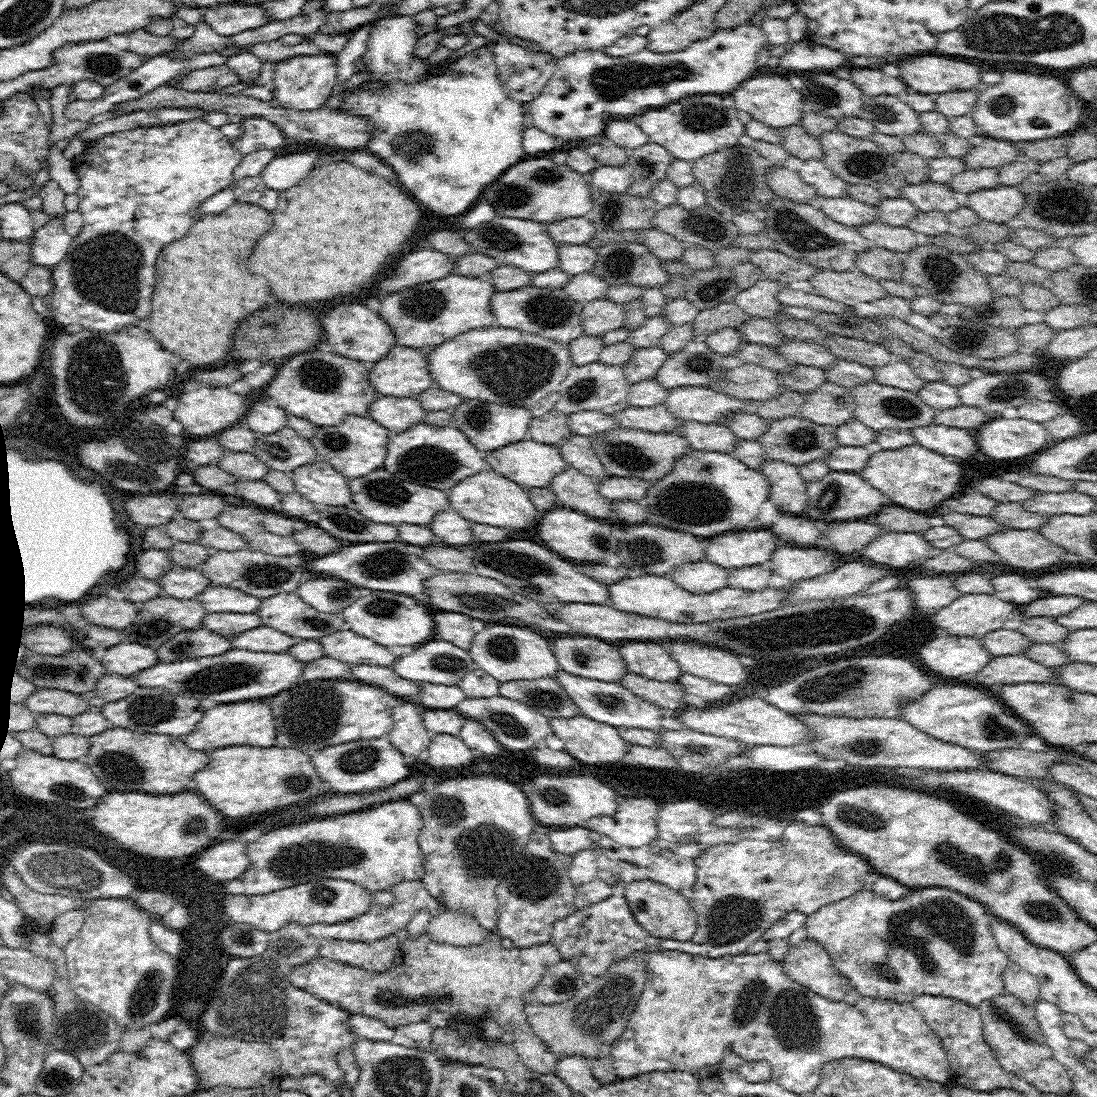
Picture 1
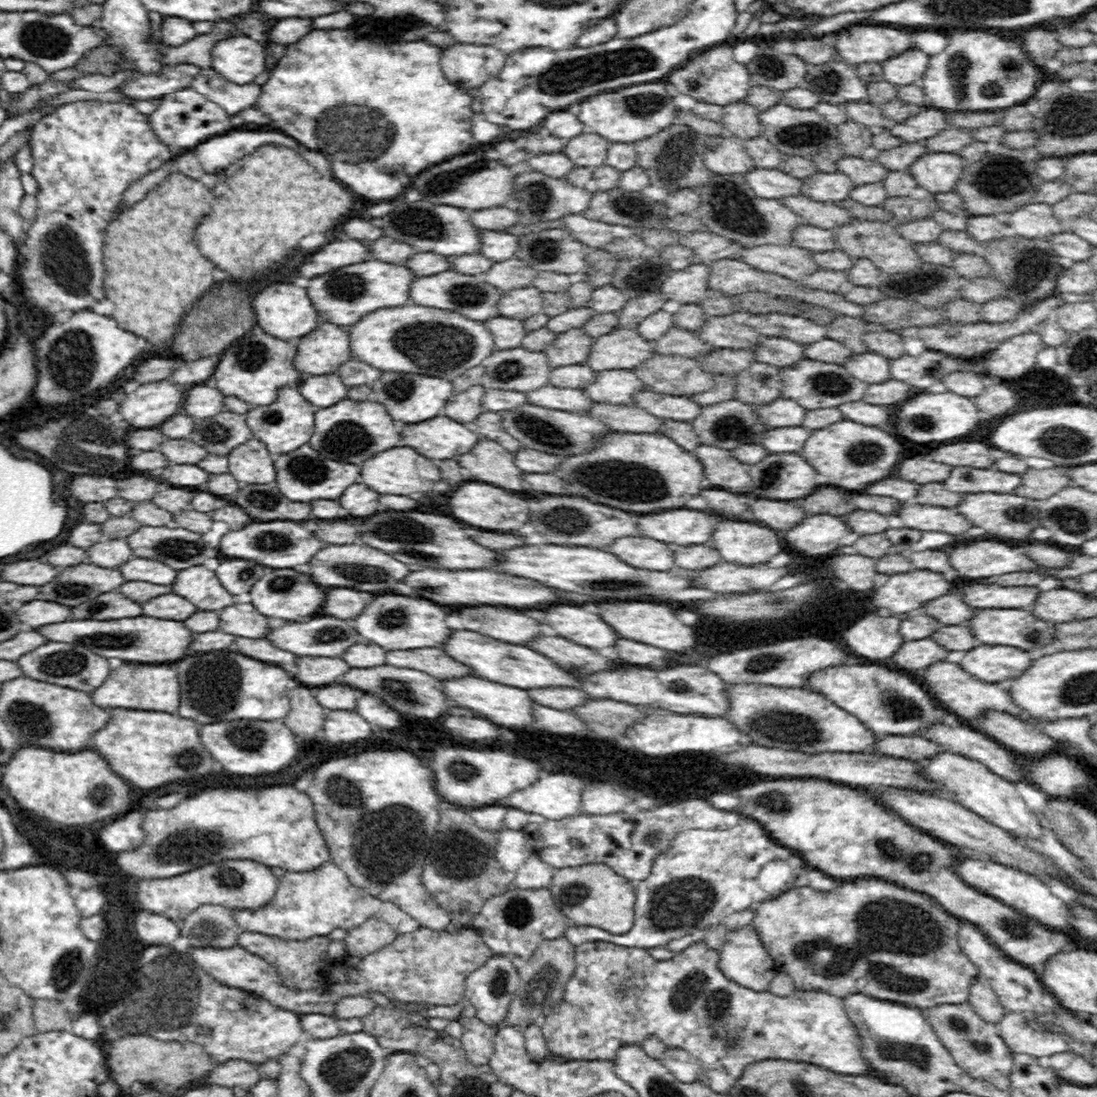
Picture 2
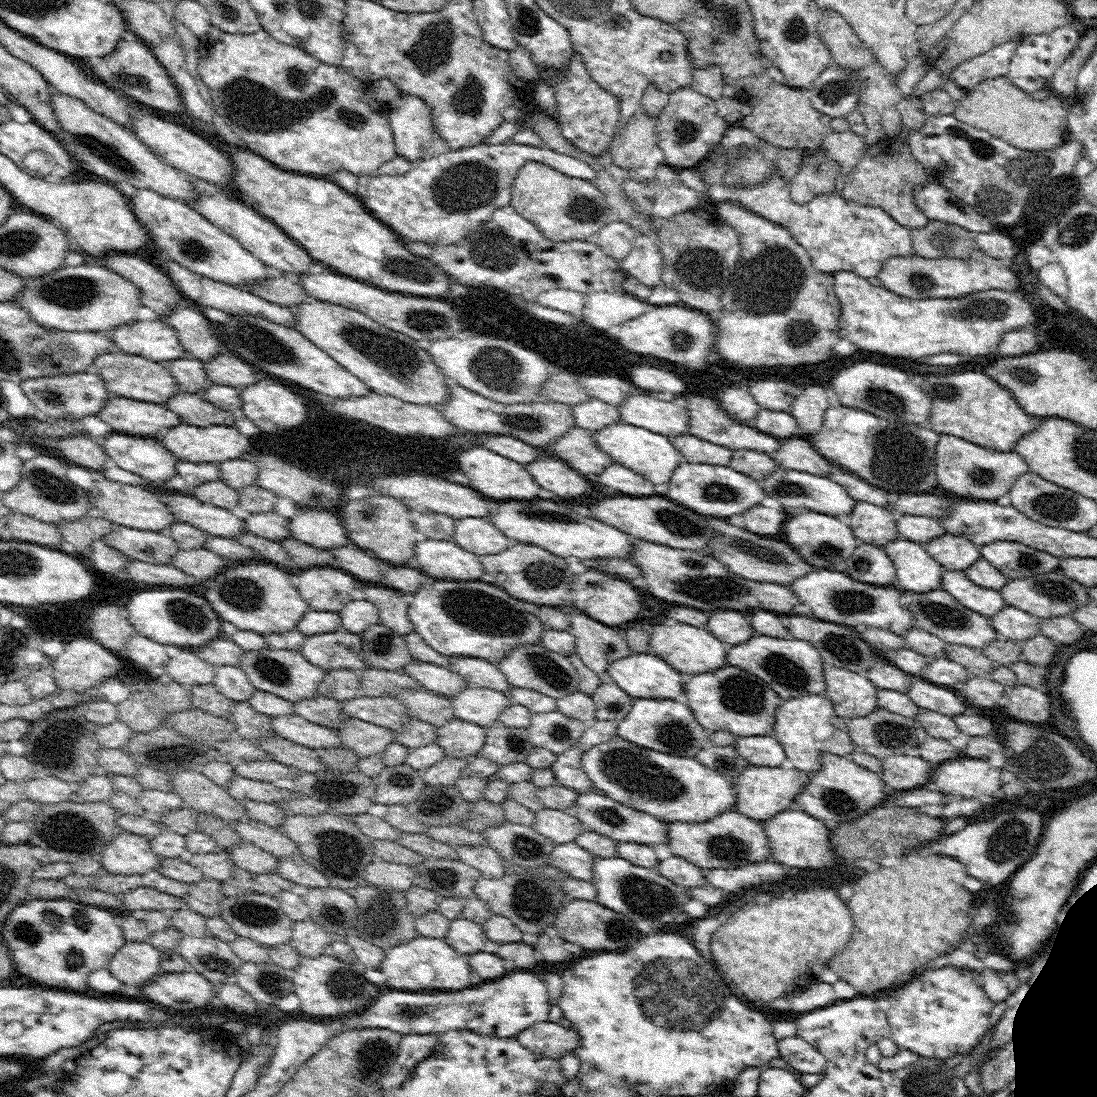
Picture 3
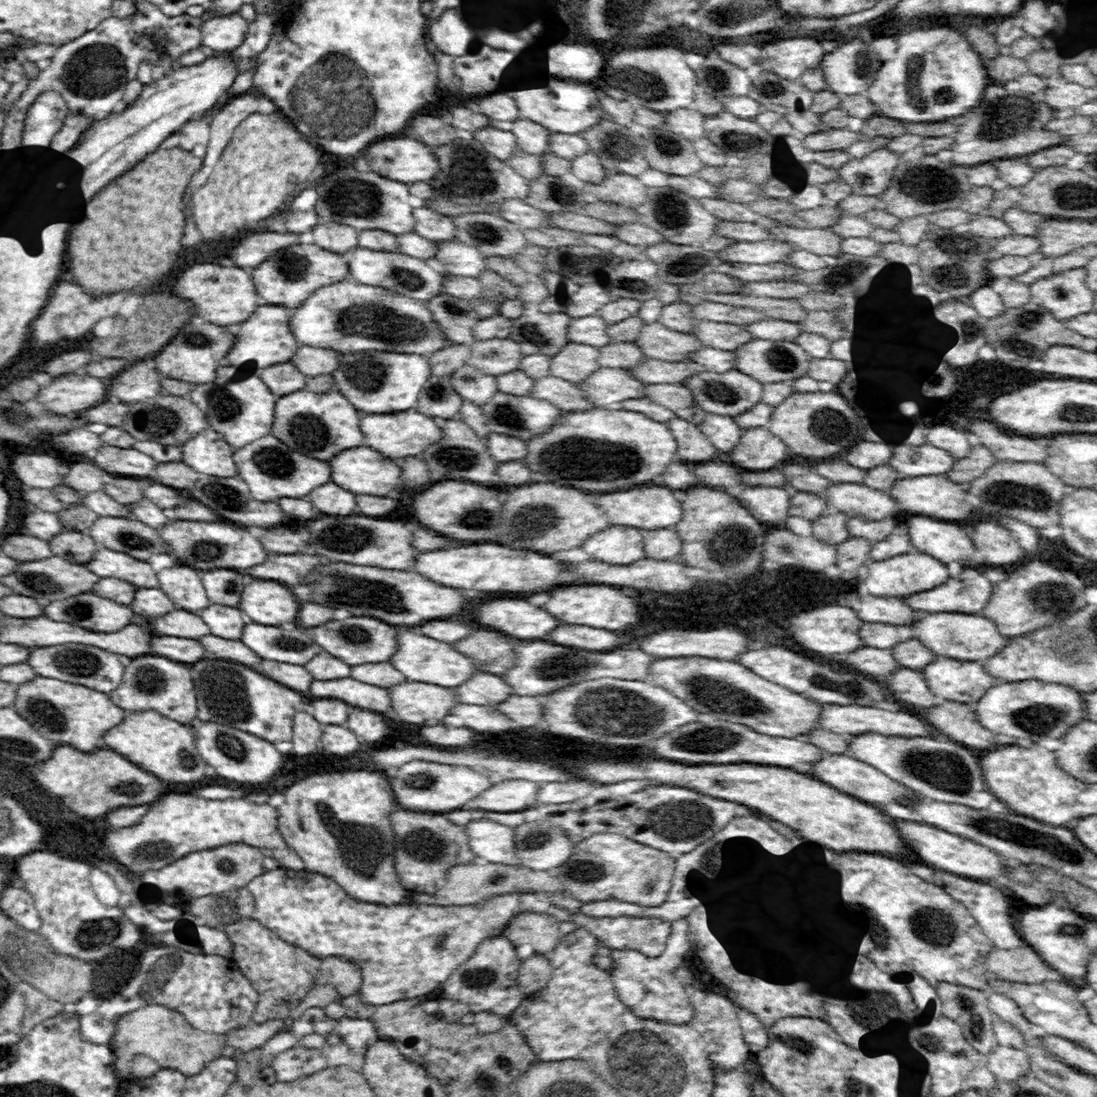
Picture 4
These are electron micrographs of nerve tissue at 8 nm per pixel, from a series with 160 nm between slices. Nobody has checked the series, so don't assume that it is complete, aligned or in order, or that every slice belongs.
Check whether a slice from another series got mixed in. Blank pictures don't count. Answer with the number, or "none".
none

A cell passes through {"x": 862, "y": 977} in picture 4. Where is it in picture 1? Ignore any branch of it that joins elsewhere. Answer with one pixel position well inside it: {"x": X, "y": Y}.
{"x": 960, "y": 1027}

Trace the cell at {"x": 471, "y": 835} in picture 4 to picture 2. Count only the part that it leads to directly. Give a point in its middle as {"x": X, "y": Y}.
{"x": 513, "y": 848}

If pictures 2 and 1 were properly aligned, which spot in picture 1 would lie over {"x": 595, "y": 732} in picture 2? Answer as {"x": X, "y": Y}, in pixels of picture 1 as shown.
{"x": 647, "y": 757}

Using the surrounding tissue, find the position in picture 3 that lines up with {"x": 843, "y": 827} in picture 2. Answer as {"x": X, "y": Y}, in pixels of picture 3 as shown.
{"x": 307, "y": 219}

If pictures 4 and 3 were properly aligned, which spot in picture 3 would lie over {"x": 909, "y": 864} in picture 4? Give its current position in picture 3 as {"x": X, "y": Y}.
{"x": 262, "y": 165}

